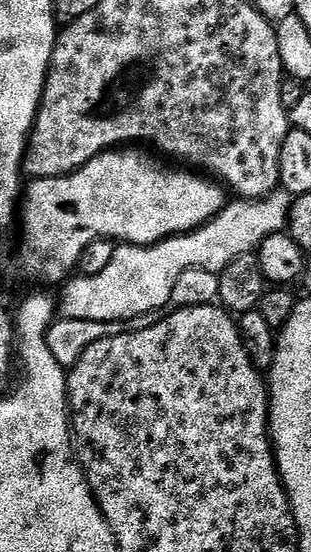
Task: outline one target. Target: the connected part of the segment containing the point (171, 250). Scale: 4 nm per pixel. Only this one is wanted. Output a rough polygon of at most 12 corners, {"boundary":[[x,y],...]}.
{"boundary":[[292,194],[232,199],[153,245],[73,276],[63,319],[163,310],[182,271],[220,274],[288,224]]}

